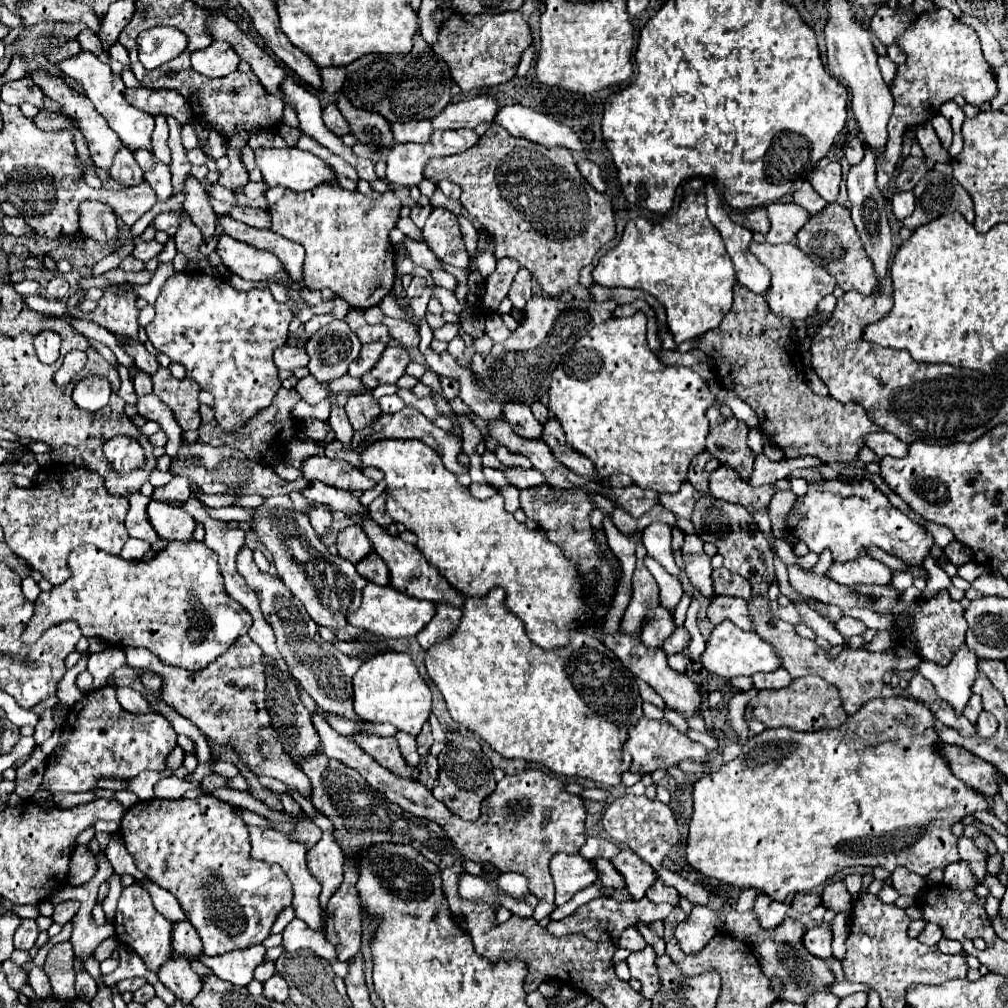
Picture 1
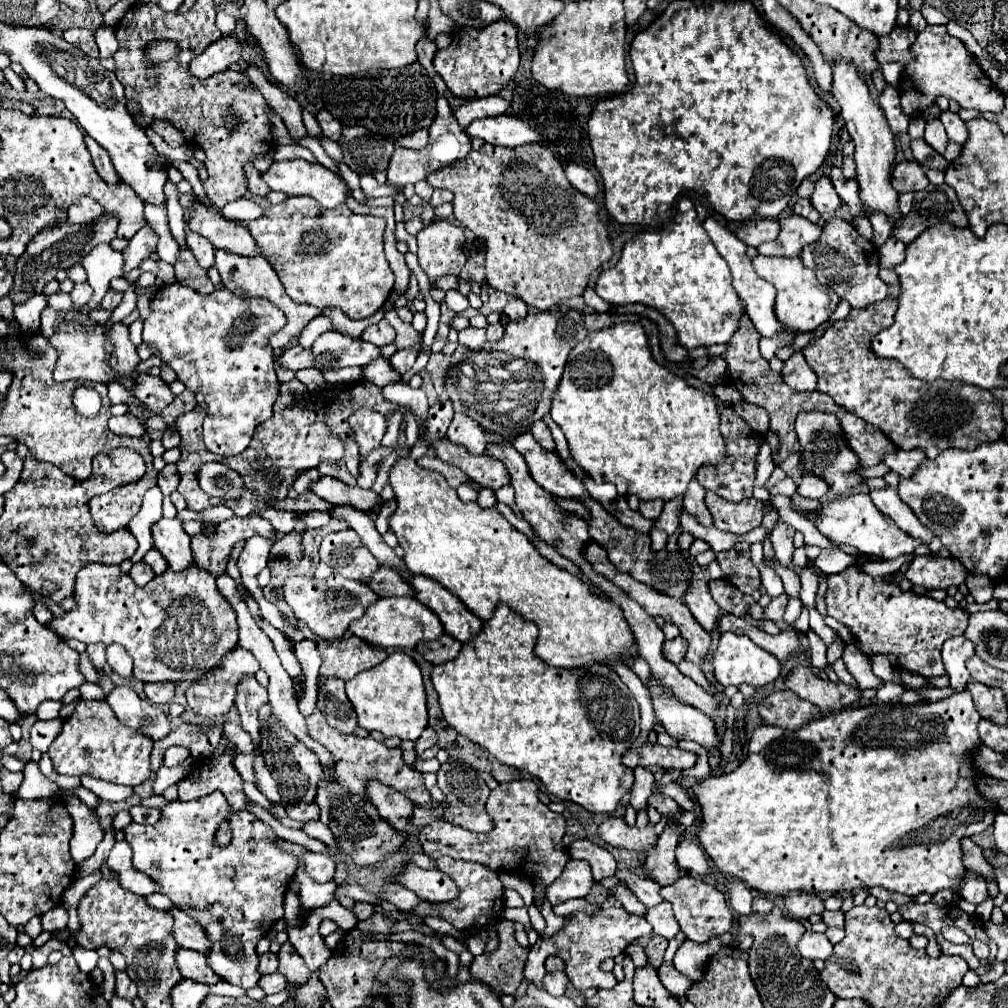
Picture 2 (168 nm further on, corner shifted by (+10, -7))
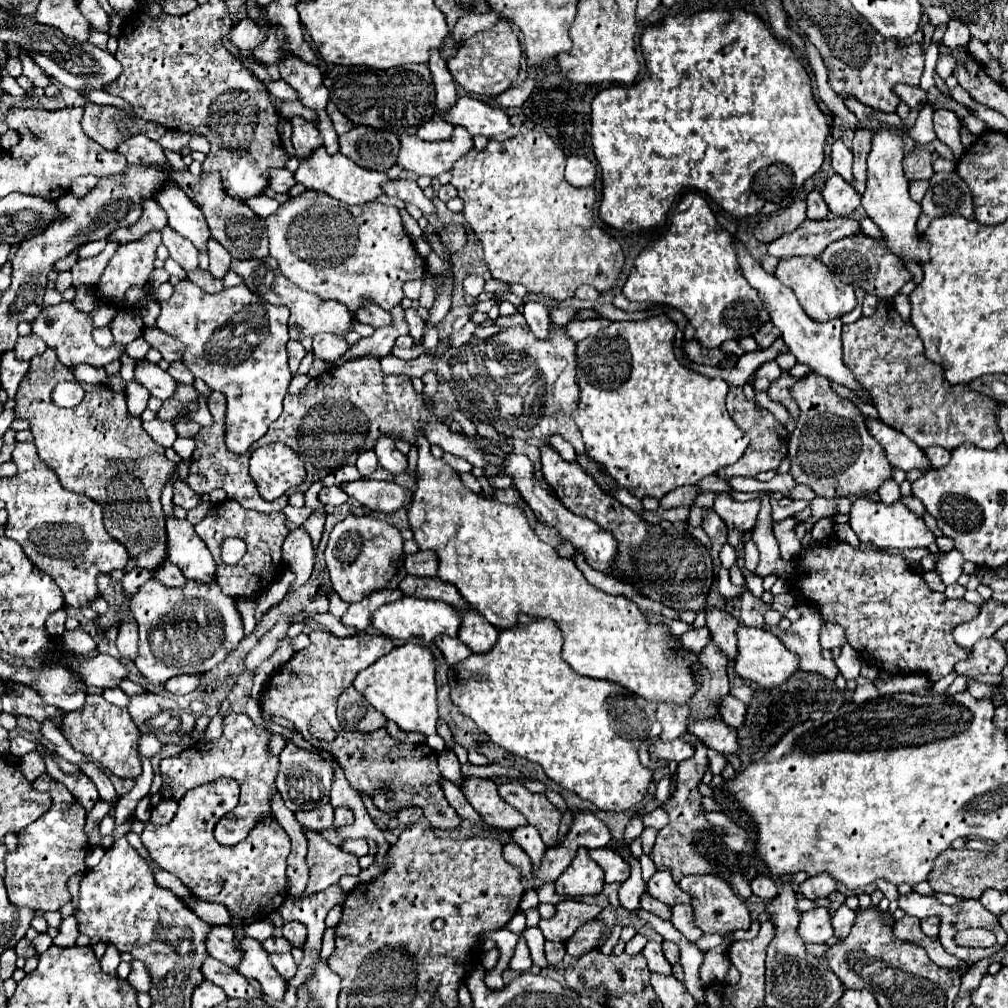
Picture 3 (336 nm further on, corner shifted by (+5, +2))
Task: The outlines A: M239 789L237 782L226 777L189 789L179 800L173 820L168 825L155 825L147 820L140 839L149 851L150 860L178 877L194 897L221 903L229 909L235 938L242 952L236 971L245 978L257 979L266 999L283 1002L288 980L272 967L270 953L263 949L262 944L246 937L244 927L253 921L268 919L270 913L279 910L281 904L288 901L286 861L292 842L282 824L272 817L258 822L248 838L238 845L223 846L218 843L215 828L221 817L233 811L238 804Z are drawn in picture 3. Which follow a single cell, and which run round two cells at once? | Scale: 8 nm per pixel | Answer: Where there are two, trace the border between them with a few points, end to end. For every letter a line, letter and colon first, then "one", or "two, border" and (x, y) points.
A: one

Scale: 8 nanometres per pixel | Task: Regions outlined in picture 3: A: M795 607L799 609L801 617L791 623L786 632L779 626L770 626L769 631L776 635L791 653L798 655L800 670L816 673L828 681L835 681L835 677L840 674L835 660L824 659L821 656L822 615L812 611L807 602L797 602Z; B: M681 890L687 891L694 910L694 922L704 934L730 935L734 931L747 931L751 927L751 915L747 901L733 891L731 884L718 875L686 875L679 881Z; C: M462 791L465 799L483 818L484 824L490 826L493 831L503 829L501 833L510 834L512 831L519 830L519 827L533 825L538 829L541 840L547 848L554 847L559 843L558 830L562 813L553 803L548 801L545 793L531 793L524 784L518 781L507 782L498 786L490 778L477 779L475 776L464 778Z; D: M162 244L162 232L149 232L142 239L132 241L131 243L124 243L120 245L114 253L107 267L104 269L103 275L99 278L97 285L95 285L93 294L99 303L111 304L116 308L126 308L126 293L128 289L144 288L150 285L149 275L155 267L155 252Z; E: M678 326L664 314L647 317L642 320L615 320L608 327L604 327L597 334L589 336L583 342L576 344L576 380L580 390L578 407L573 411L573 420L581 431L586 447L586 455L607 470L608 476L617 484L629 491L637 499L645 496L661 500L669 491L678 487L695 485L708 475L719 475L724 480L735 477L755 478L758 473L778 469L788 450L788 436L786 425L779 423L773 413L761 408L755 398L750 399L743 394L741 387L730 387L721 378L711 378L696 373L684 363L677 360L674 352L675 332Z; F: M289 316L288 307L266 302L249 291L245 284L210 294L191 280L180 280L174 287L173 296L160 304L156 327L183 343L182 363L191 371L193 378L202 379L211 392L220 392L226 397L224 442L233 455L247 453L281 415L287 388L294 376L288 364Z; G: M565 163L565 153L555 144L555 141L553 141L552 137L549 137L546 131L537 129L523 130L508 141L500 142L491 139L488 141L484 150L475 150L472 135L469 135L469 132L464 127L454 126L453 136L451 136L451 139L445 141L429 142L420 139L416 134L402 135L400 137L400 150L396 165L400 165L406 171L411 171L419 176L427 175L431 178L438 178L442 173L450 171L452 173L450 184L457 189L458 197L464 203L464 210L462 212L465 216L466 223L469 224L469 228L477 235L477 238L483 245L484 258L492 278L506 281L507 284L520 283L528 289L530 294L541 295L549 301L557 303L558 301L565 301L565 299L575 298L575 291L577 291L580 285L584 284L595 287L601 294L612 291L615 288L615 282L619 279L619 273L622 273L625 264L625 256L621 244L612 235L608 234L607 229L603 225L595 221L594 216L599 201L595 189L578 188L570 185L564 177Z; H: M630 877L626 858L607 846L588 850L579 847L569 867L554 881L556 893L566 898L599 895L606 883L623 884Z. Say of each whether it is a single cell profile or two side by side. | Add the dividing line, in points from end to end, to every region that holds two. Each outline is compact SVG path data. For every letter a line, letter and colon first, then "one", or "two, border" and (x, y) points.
A: one
B: one
C: two, border (498, 786), (498, 794), (510, 805), (514, 806), (525, 817), (528, 824)
D: one
E: two, border (730, 387), (725, 398), (726, 411), (749, 441), (744, 453), (719, 474)
F: one
G: two, border (473, 149), (471, 148), (463, 154), (452, 165), (450, 170)
H: two, border (589, 850), (588, 855), (604, 873), (606, 881)

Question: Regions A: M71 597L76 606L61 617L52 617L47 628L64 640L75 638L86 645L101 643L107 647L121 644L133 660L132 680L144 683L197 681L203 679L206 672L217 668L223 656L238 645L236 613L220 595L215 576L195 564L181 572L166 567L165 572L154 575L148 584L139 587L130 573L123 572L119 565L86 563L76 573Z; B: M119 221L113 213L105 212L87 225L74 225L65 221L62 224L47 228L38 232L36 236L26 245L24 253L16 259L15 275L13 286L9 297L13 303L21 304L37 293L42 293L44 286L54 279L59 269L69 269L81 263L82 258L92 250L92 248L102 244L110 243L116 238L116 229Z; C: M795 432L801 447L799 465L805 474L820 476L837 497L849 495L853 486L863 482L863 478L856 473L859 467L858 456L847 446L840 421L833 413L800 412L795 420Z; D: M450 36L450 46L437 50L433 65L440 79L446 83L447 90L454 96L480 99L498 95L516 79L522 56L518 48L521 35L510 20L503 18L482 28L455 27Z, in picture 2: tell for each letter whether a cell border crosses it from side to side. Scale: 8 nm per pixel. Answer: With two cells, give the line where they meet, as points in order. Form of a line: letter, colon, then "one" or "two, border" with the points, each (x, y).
A: one
B: one
C: one
D: one

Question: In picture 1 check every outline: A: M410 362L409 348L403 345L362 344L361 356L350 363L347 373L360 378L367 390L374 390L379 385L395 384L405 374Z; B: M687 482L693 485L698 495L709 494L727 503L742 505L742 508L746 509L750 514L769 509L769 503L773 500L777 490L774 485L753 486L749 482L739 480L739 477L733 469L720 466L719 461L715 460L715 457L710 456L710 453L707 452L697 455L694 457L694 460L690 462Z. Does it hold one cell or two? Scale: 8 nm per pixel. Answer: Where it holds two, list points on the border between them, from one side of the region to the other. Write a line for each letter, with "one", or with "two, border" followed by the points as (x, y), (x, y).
A: two, border (385, 346), (383, 353), (373, 367), (358, 377)
B: two, border (721, 466), (709, 475), (709, 493)

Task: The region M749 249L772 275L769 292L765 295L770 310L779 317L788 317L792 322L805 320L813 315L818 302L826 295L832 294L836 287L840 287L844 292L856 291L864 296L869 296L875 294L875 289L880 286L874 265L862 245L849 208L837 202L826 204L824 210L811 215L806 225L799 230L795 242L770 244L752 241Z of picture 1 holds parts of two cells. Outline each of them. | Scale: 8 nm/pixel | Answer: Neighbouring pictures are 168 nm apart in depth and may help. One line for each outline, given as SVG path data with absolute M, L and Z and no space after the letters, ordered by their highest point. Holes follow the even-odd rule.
M837 202L826 204L824 210L811 215L806 225L799 230L796 242L802 252L836 279L837 287L844 292L856 291L869 296L875 294L875 289L880 286L874 265L862 245L849 208Z
M752 241L749 249L772 275L771 286L765 299L770 310L779 317L788 317L792 322L807 319L813 315L818 302L832 294L837 287L836 279L802 252L796 241L783 244Z

